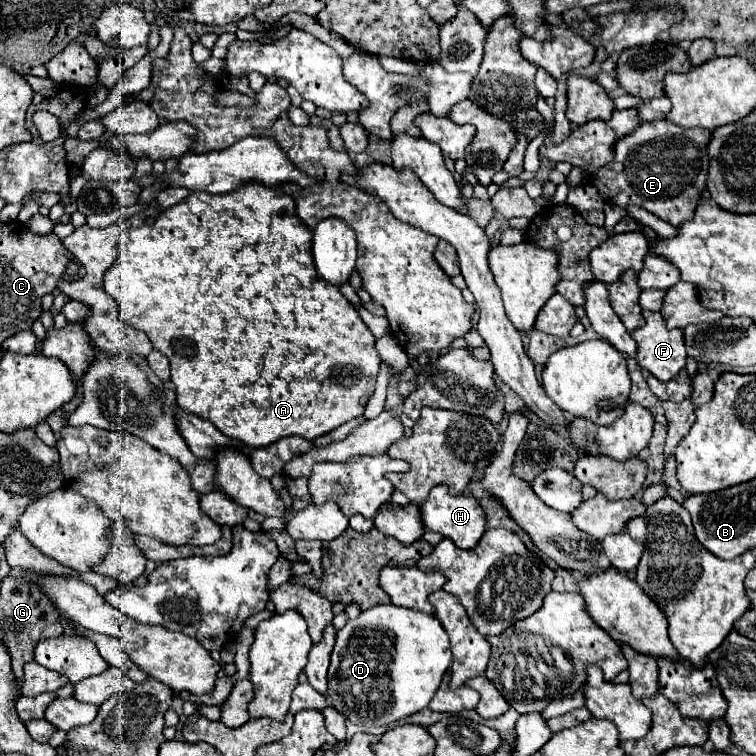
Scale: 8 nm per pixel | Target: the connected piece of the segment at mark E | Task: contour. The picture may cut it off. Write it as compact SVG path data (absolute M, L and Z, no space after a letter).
M668 120L642 122L632 136L616 142L616 158L600 168L596 176L590 176L590 182L598 186L600 194L608 204L616 206L640 206L654 216L680 226L694 218L694 210L706 190L708 176L708 142L712 132L706 128L684 130Z

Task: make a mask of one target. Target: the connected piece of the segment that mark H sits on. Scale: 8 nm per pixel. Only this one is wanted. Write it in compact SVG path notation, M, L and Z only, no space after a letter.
M446 484L434 486L430 490L430 496L426 498L426 502L420 504L420 508L422 508L422 520L424 520L426 530L438 532L438 534L450 538L452 542L456 542L458 548L464 548L464 550L474 548L480 542L482 534L486 532L486 514L484 514L484 508L478 504L478 500L470 494L452 496L448 492Z

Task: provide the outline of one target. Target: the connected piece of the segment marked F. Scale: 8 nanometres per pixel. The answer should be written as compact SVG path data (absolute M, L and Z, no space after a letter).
M644 310L646 324L632 330L632 338L638 342L638 364L640 368L652 372L658 380L668 382L680 368L686 366L686 346L684 332L674 328L668 330L660 312Z

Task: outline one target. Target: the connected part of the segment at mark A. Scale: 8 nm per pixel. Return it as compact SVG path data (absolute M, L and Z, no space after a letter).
M248 184L240 192L228 194L210 194L210 192L192 192L180 204L160 212L154 224L144 224L140 228L130 228L122 232L124 252L104 274L104 290L116 300L120 318L134 328L144 330L154 348L168 356L172 370L172 384L176 388L176 404L188 414L194 414L202 420L210 420L224 436L242 440L250 448L264 448L286 436L302 436L314 440L342 426L344 422L364 414L364 408L374 394L376 374L380 356L376 352L376 338L370 328L358 316L358 310L340 294L338 286L320 280L316 274L316 264L312 260L312 230L302 224L296 216L294 200L286 196L280 188L260 188L260 184Z

